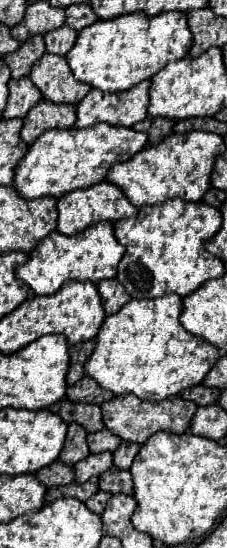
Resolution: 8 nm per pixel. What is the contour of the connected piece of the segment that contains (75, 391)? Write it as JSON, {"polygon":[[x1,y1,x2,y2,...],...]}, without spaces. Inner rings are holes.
{"polygon":[[83,376,77,384,67,388,67,398,75,400,75,402,89,402,89,404,103,404,107,400,111,400,115,394,101,388,93,378]]}

